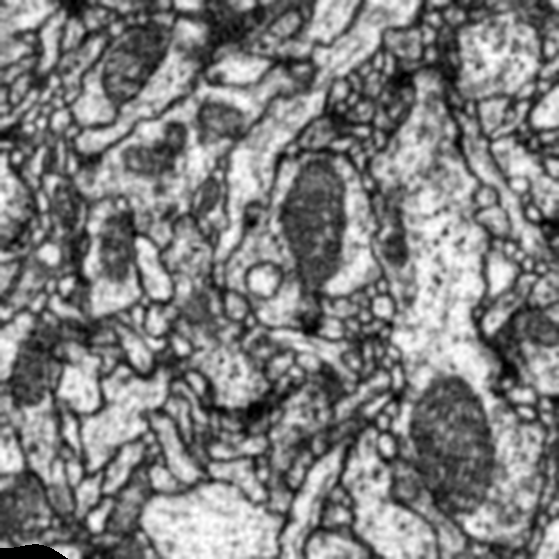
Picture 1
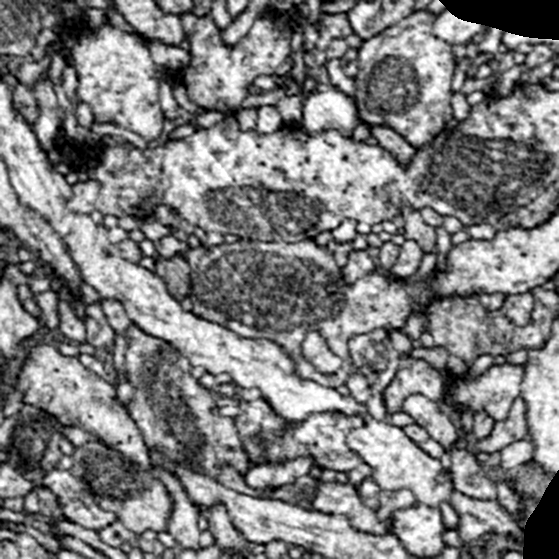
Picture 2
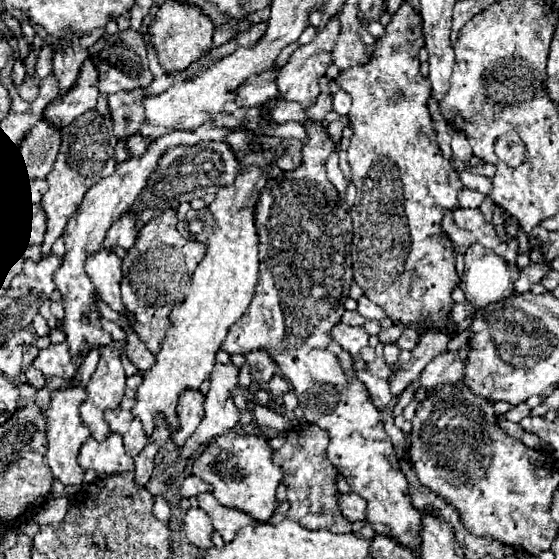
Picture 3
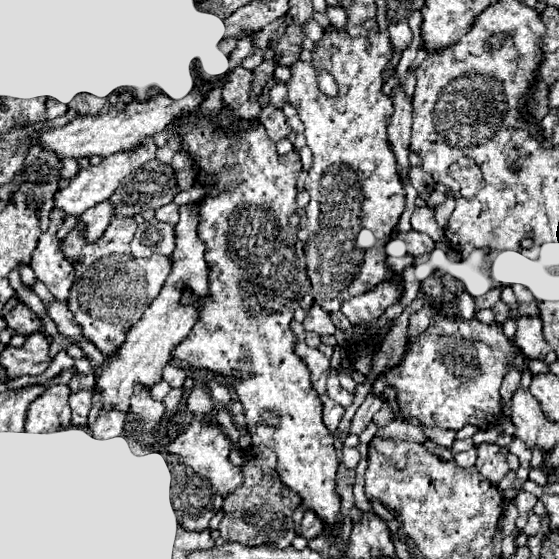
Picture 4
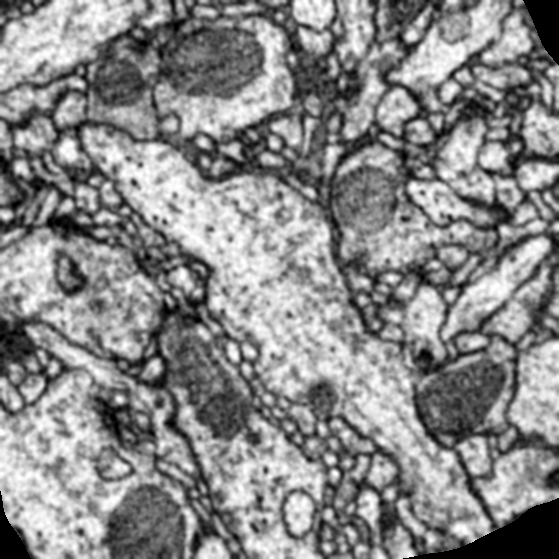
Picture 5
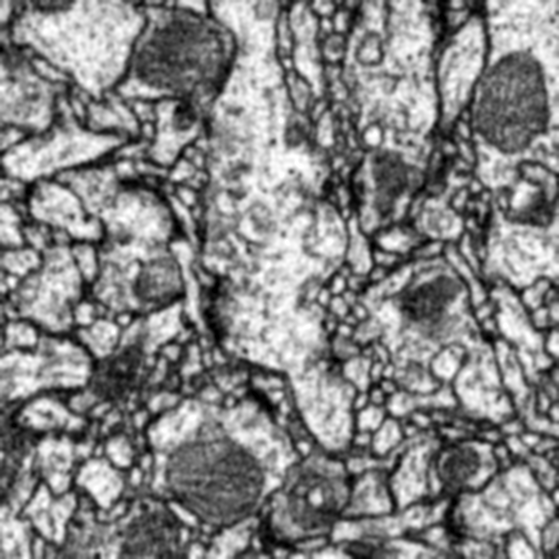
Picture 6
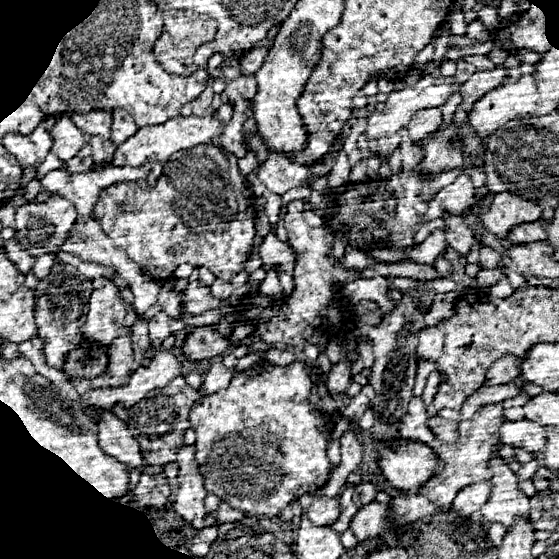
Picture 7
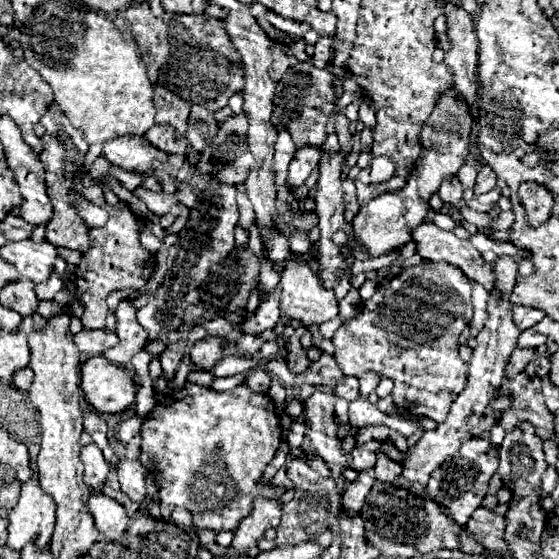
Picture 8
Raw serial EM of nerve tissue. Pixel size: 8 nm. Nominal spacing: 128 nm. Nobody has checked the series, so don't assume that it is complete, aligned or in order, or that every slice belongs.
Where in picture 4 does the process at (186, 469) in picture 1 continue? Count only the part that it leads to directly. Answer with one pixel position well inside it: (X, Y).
(181, 542)

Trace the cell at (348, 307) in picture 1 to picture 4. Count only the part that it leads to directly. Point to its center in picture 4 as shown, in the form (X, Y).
(315, 360)

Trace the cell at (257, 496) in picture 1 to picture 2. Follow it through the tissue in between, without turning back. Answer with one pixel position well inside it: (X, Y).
(496, 390)

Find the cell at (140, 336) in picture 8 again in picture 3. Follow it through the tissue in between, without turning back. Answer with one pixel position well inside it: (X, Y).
(52, 362)

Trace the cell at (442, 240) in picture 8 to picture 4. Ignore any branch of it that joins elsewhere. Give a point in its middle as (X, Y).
(532, 428)

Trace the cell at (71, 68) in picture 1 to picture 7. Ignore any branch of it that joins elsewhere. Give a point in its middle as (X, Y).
(540, 158)

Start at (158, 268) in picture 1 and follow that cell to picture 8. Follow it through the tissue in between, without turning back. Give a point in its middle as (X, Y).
(37, 208)

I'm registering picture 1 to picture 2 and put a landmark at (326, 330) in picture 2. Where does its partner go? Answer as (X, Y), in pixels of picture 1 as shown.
(282, 287)

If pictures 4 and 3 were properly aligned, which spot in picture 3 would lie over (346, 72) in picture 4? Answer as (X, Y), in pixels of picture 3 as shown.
(388, 50)

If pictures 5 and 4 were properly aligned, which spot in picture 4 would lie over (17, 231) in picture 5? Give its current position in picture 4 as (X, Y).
(432, 436)

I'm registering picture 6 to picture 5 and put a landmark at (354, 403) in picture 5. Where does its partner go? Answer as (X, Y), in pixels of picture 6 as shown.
(266, 113)

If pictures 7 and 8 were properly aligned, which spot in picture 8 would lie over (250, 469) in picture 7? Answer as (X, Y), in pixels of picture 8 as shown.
(204, 492)

